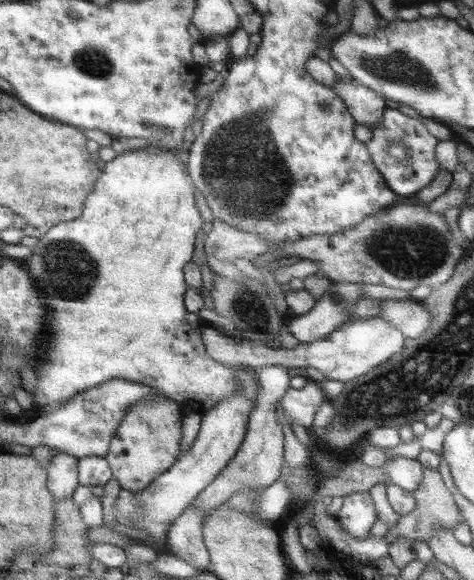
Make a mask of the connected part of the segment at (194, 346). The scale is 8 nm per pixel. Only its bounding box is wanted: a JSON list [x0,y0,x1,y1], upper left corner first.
[25,147,241,415]

